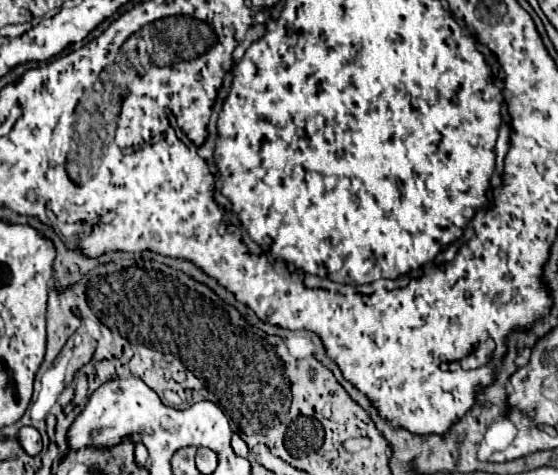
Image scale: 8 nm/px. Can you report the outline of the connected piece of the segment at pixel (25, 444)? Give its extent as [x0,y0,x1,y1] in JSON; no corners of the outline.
[17,427,43,457]

